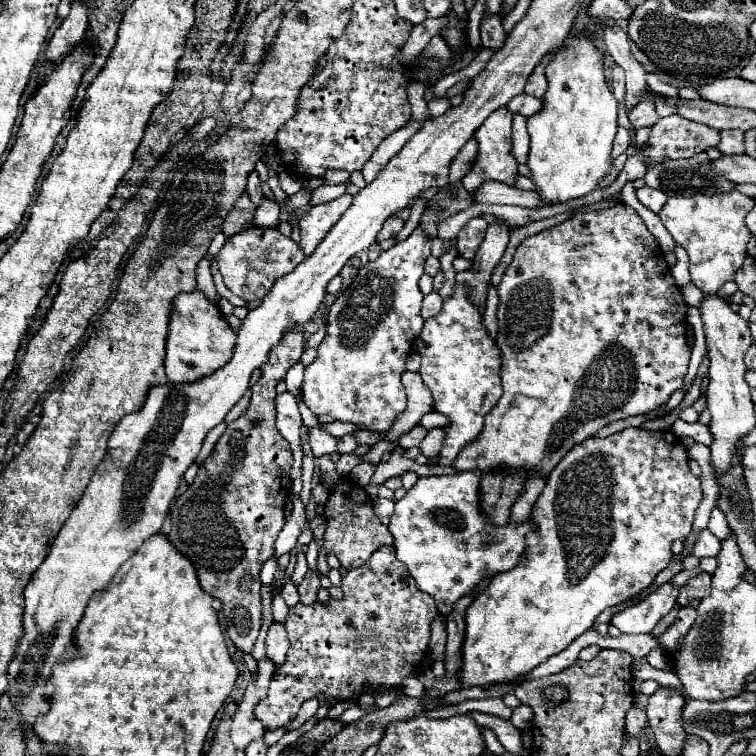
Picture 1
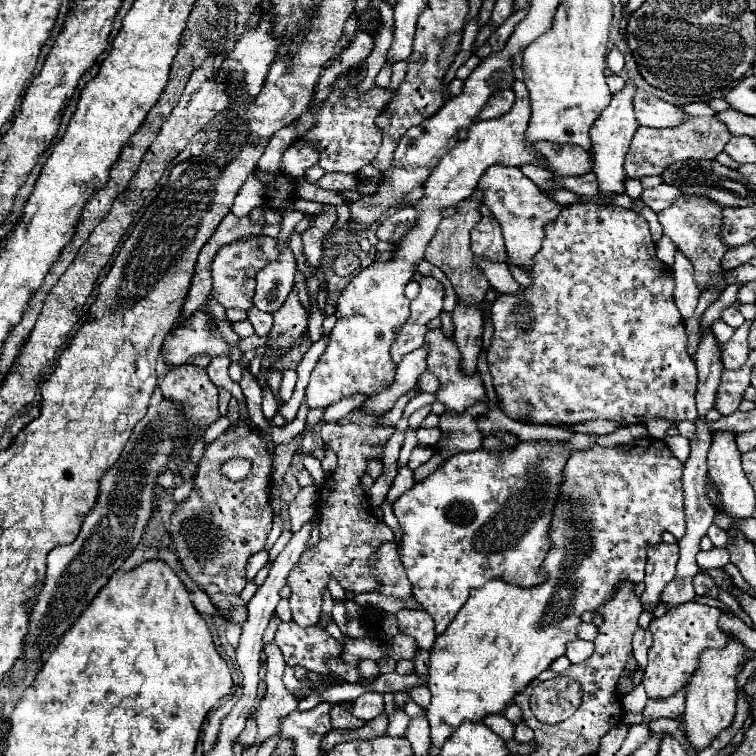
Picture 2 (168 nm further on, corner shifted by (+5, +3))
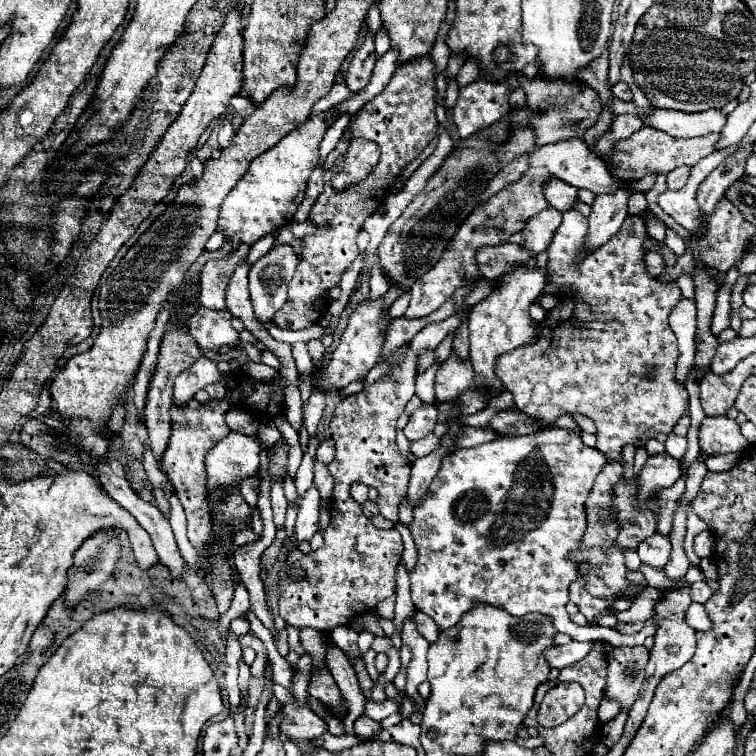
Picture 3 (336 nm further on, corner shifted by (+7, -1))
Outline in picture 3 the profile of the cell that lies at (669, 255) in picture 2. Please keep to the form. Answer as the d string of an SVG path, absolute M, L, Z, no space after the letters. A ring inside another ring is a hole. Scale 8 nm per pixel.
M649 218L645 220L647 226L647 233L649 237L657 240L664 241L666 236L666 226L664 222L658 218Z

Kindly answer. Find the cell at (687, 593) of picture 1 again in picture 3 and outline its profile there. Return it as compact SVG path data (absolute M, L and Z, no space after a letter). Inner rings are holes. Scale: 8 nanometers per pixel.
M705 580L693 584L693 592L691 592L691 596L693 596L695 602L705 604L705 602L711 598L711 594L713 594L713 592L711 592L711 588L709 588L709 584L707 584Z

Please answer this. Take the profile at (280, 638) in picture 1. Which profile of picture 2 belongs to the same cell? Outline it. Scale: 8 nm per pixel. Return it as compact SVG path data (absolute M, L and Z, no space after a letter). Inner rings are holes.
M271 642L265 646L265 654L267 654L267 674L265 674L267 694L257 712L259 732L257 732L255 744L263 744L271 736L277 736L281 720L289 712L293 712L299 702L283 684L285 660L283 660L283 654L279 652L279 648Z

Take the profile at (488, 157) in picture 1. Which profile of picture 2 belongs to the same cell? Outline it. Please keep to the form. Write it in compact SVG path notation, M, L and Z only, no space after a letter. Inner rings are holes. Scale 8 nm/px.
M491 166L479 180L477 192L483 194L483 204L493 212L497 222L501 224L505 250L513 266L531 272L531 264L535 254L539 252L545 236L545 224L555 220L563 206L559 206L553 198L543 194L519 168L515 166Z

